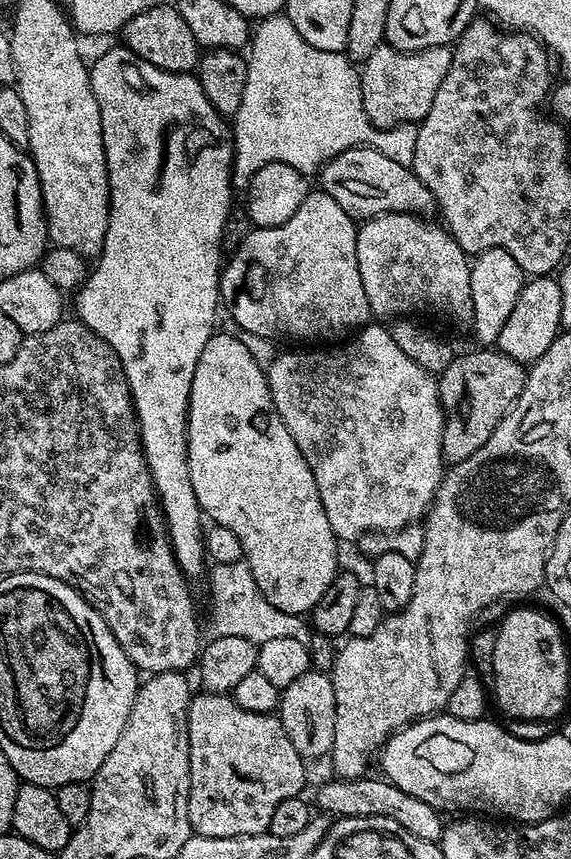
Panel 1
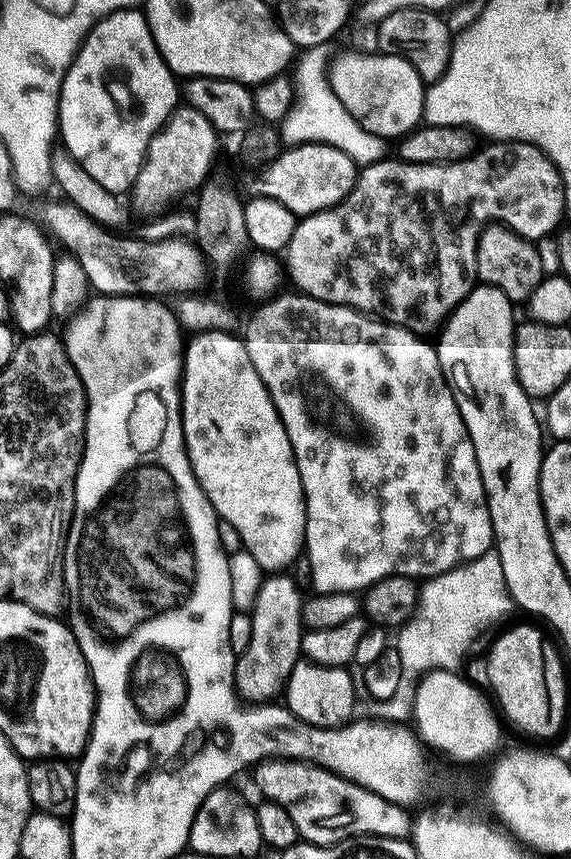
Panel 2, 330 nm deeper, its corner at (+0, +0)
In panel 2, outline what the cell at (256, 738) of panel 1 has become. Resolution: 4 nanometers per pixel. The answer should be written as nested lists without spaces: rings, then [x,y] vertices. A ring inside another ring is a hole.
[[[272,574],[267,577],[263,581],[263,584],[260,586],[260,589],[257,592],[256,600],[253,602],[252,607],[250,609],[250,615],[252,617],[252,633],[250,634],[250,646],[247,648],[245,652],[239,653],[237,662],[236,662],[236,674],[234,677],[234,688],[237,693],[245,701],[248,702],[272,702],[277,699],[276,695],[281,695],[282,689],[288,683],[288,676],[294,670],[294,666],[301,659],[302,653],[300,651],[300,637],[302,635],[302,625],[301,625],[301,603],[302,603],[302,595],[300,596],[300,592],[296,589],[296,584],[291,580],[290,577],[284,576],[288,574]]]

